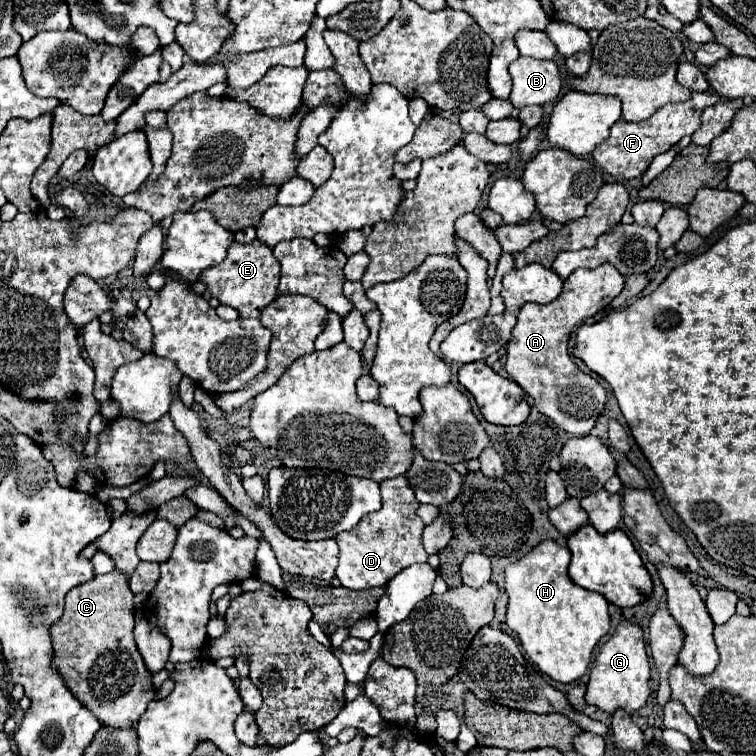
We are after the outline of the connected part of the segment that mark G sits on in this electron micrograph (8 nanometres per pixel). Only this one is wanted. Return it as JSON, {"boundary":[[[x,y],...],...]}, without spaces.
{"boundary":[[[621,622],[617,626],[617,632],[611,636],[611,640],[601,646],[593,662],[585,700],[587,704],[597,706],[607,714],[613,714],[617,708],[623,708],[627,714],[633,716],[647,702],[651,694],[649,674],[651,674],[651,666],[645,652],[645,640],[641,628],[631,622]]]}

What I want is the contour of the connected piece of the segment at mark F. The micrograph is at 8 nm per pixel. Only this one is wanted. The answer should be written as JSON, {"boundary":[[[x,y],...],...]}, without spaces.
{"boundary":[[[707,90],[707,92],[693,92],[693,96],[687,102],[667,104],[661,110],[657,110],[649,120],[643,122],[625,122],[619,120],[615,126],[611,126],[611,136],[593,150],[593,160],[603,168],[603,172],[619,178],[619,180],[635,180],[645,174],[651,160],[673,148],[683,136],[691,136],[701,126],[701,114],[707,106],[715,106],[721,98]]]}

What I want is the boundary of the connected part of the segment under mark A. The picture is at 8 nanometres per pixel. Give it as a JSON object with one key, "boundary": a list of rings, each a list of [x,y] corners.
{"boundary":[[[603,264],[595,270],[575,270],[565,288],[551,304],[527,302],[517,316],[513,336],[507,344],[505,370],[525,394],[535,400],[539,412],[551,418],[559,428],[573,436],[587,436],[597,418],[605,410],[605,388],[589,374],[585,374],[569,356],[569,336],[587,318],[603,310],[623,290],[625,278],[611,266]]]}

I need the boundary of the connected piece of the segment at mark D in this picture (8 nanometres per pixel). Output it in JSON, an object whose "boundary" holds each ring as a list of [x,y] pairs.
{"boundary":[[[397,476],[391,480],[385,480],[381,484],[381,498],[383,508],[367,514],[361,518],[361,522],[341,532],[335,540],[339,544],[339,566],[337,566],[337,578],[341,586],[351,590],[365,590],[375,586],[385,586],[395,574],[399,574],[403,568],[427,562],[429,554],[423,550],[421,534],[423,534],[423,520],[415,514],[419,502],[415,500],[415,492],[409,486],[405,476]]]}

